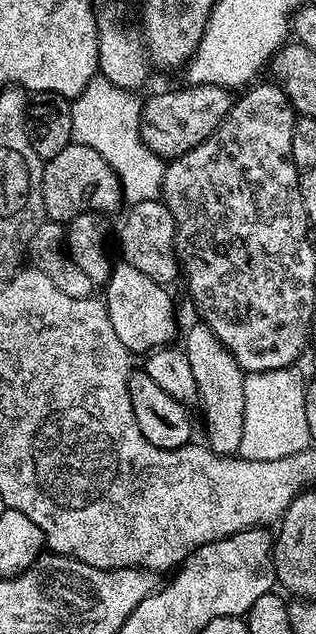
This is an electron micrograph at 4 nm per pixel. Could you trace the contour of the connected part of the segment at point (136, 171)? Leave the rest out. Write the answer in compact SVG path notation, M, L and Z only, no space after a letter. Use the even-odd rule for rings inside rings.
M98 74L72 101L71 110L74 141L91 146L91 150L111 166L121 183L121 195L130 205L161 196L166 166L166 161L156 156L139 134L143 100L137 95L136 91L115 86L115 82L107 82L107 78Z

